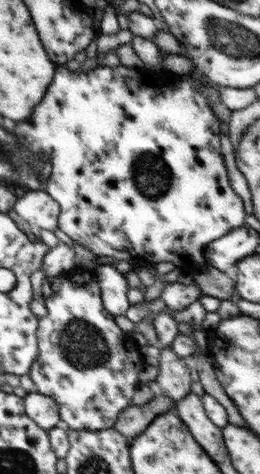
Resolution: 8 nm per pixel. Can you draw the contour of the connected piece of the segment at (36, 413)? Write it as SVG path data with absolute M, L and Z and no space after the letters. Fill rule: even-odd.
M33 392L28 393L23 402L26 415L34 419L37 426L48 431L57 427L60 420L60 412L56 400L39 392Z

